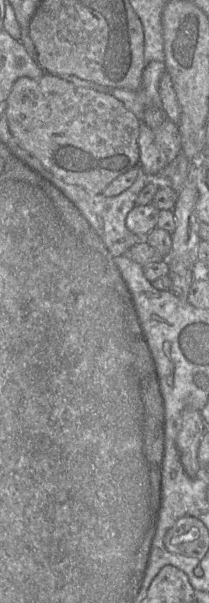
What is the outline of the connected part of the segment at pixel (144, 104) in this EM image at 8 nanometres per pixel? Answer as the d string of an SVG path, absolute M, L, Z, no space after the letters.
M151 61L143 72L142 85L136 91L114 88L93 81L82 80L70 75L56 75L73 82L76 86L90 88L98 92L110 94L120 100L124 106L142 121L143 113L149 108L162 108L159 93L160 79L166 72L165 62Z

